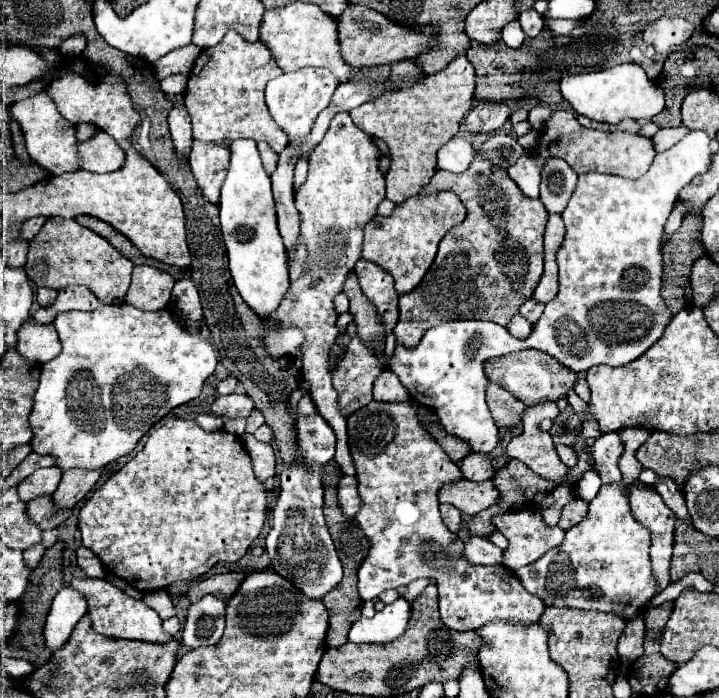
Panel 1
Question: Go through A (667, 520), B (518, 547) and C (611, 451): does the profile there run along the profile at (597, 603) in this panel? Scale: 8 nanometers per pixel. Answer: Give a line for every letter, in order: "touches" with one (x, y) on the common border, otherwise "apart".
A: touches (649, 541)
B: touches (543, 554)
C: touches (611, 483)

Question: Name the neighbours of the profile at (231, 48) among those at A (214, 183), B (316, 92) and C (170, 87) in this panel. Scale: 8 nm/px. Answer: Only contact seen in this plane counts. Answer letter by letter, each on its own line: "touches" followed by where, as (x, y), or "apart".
A: touches (210, 142)
B: touches (269, 110)
C: touches (186, 85)

